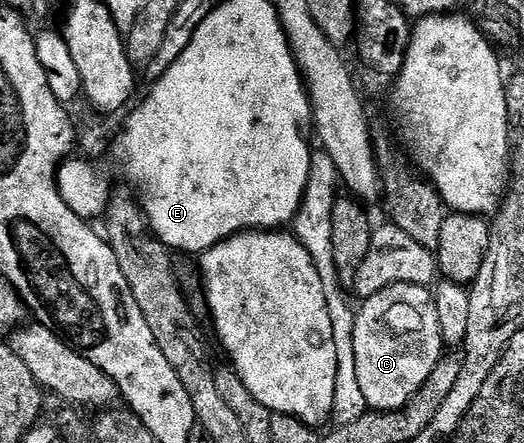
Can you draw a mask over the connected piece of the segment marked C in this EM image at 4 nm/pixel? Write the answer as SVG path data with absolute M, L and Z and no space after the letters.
M395 284L367 297L356 312L354 362L369 409L397 412L430 378L446 345L438 326L436 297L423 284Z

